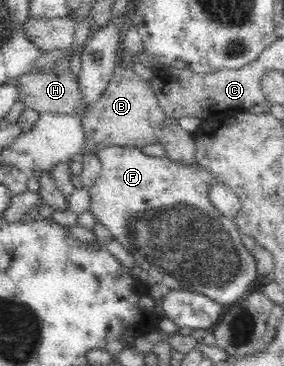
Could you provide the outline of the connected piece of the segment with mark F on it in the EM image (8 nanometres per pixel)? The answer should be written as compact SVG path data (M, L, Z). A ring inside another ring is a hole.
M107 146L99 150L97 156L101 161L101 171L96 182L88 188L89 211L96 222L104 224L108 232L133 255L136 264L148 274L149 281L165 284L174 290L204 294L225 308L251 292L259 280L256 257L244 247L234 221L212 205L209 191L217 181L210 169L198 162L186 165L166 156L149 156L140 148L130 146Z

